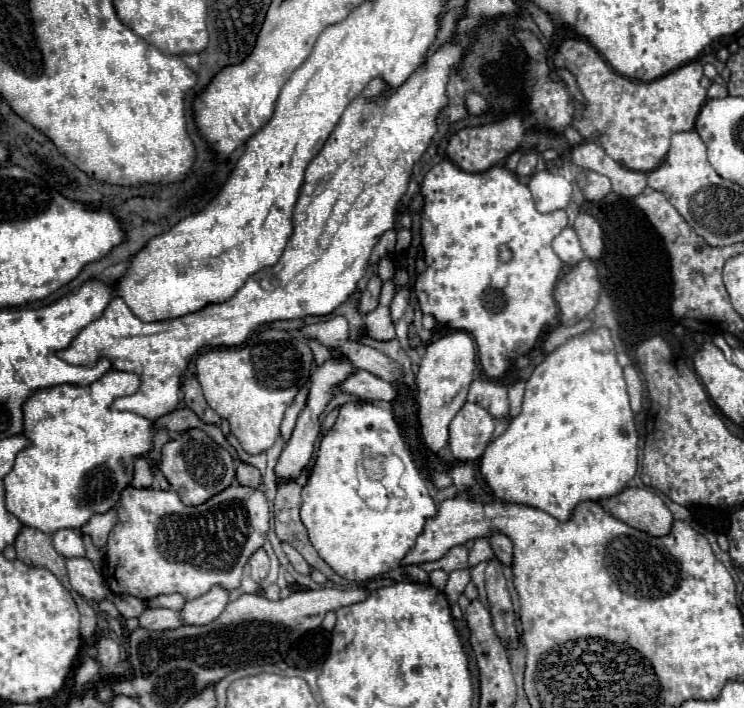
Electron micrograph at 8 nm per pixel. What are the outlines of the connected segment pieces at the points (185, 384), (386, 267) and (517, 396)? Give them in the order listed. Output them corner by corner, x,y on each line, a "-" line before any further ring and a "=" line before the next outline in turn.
186,376
182,380
182,392
184,392
184,402
188,408
192,408
204,422
210,424
220,424
220,416
208,406
208,402
204,400
204,394
200,390
200,384
194,376
=
386,256
386,258
382,258
378,262
378,274
380,274
382,280
388,280
388,278
394,276
394,262
392,262
392,258
=
518,380
514,384
508,386
508,394
510,394
510,418
514,418
520,412
522,406
522,394
524,394
524,382

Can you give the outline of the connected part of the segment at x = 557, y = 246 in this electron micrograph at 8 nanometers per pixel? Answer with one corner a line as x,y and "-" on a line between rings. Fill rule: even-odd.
570,226
564,228
564,230
552,240
552,248
554,248
554,252
558,254
558,258
560,258
564,264
568,264
568,266
574,266
574,264
578,264
580,260
586,258
586,256
584,256
584,250
582,250
582,246
580,246
580,240
578,240
574,228
570,228

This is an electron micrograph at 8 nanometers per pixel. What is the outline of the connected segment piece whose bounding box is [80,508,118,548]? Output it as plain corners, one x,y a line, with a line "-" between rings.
116,508
104,512
104,514
94,514
82,528
80,528
80,534
88,534
94,542
96,548
102,548
106,546
106,540
108,540
108,534
110,530
116,526
118,522
118,514
116,514

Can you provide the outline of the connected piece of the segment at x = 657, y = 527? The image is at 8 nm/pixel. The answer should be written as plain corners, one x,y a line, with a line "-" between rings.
626,488
620,494
600,500
602,508
628,526
650,536
666,536
672,530
672,514
662,498
648,488

